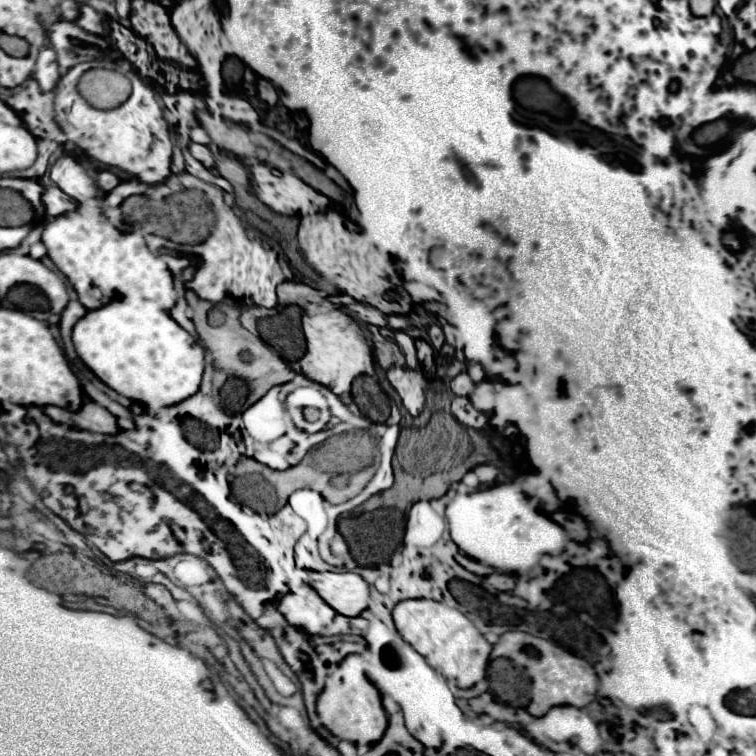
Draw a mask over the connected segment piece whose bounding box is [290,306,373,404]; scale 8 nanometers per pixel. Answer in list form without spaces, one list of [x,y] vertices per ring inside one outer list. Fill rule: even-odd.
[[[303,306],[301,316],[303,316],[301,322],[303,322],[303,334],[307,340],[307,352],[299,362],[290,364],[291,368],[296,373],[303,372],[313,382],[327,386],[345,404],[349,404],[351,402],[351,382],[363,372],[373,372],[373,358],[371,358],[369,344],[361,336],[357,322],[339,310],[305,314],[305,306]]]

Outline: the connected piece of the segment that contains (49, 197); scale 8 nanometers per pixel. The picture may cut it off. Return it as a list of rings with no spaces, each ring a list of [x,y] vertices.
[[[47,186],[43,190],[43,206],[47,218],[55,218],[73,210],[73,200],[67,194],[63,194],[57,186]]]

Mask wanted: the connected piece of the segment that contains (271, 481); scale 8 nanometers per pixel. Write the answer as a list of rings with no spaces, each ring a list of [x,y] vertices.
[[[351,430],[345,434],[331,436],[323,444],[319,444],[319,466],[299,462],[297,466],[291,466],[279,472],[279,470],[271,470],[265,464],[259,464],[253,458],[243,456],[235,466],[235,478],[231,482],[231,492],[239,504],[249,506],[257,514],[265,510],[283,508],[287,504],[287,498],[299,488],[313,488],[319,494],[325,494],[323,496],[325,500],[335,500],[331,504],[339,504],[339,502],[345,502],[357,496],[365,488],[365,484],[373,478],[377,466],[379,466],[377,440],[371,434],[367,434],[365,430]]]

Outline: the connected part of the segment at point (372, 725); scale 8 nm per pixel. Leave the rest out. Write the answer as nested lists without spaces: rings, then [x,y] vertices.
[[[341,662],[337,666],[335,676],[327,678],[323,692],[317,698],[317,714],[327,730],[331,730],[337,738],[353,742],[353,744],[375,744],[387,730],[387,714],[381,704],[381,696],[377,688],[367,680],[361,668],[351,668],[353,664]]]

